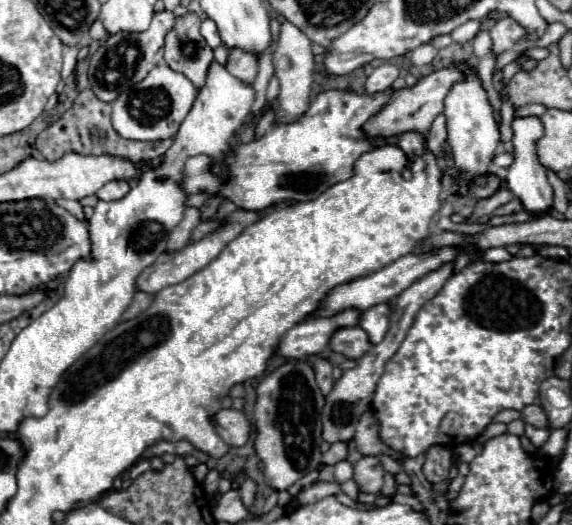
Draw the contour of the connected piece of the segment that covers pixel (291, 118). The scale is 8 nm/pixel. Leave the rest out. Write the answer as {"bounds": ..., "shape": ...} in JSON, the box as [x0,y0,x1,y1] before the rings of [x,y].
{"bounds":[272,20,316,124],"shape":[[[284,20],[280,24],[280,36],[278,36],[276,50],[272,54],[272,64],[276,70],[276,78],[280,80],[280,96],[278,96],[280,110],[276,110],[276,124],[280,124],[280,122],[292,124],[292,122],[300,120],[302,114],[308,110],[310,90],[312,90],[312,82],[316,78],[316,68],[314,68],[312,42],[300,28],[292,26],[292,22],[288,22],[288,20]]]}

